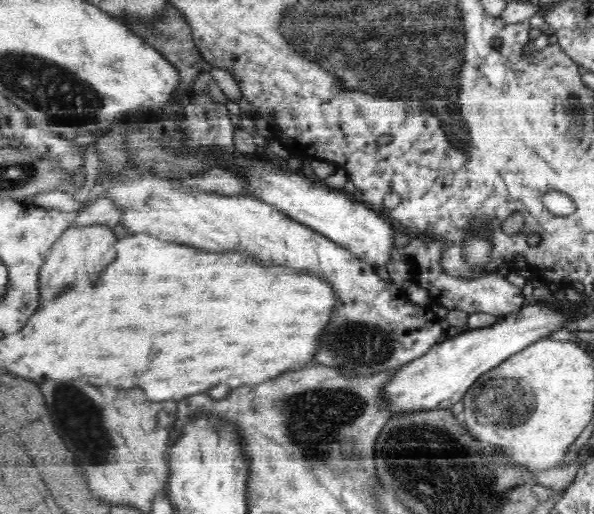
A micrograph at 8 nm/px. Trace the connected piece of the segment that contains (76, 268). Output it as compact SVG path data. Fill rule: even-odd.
M107 225L71 226L59 239L53 243L49 250L45 265L42 265L40 275L43 275L43 297L51 297L55 289L63 289L67 281L75 281L75 277L83 277L87 269L103 269L111 257L115 257L113 245L118 245L119 240L113 229Z

